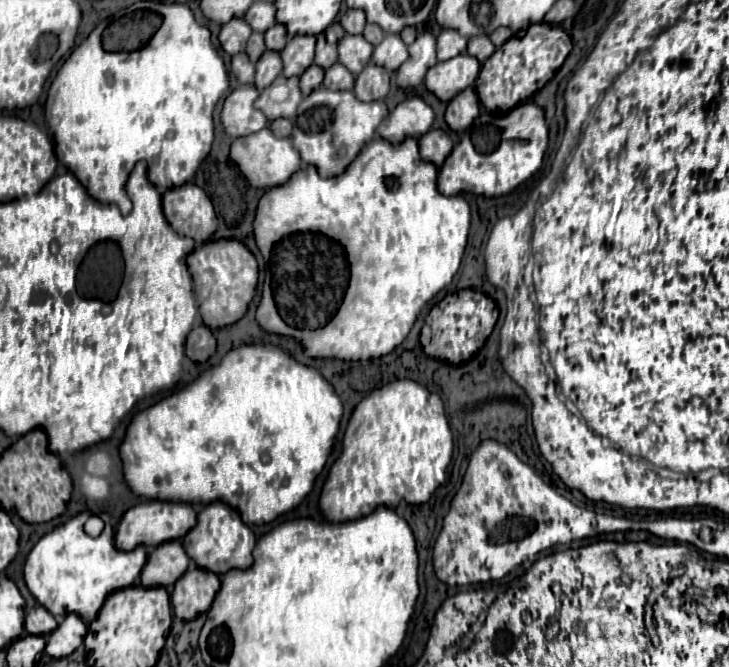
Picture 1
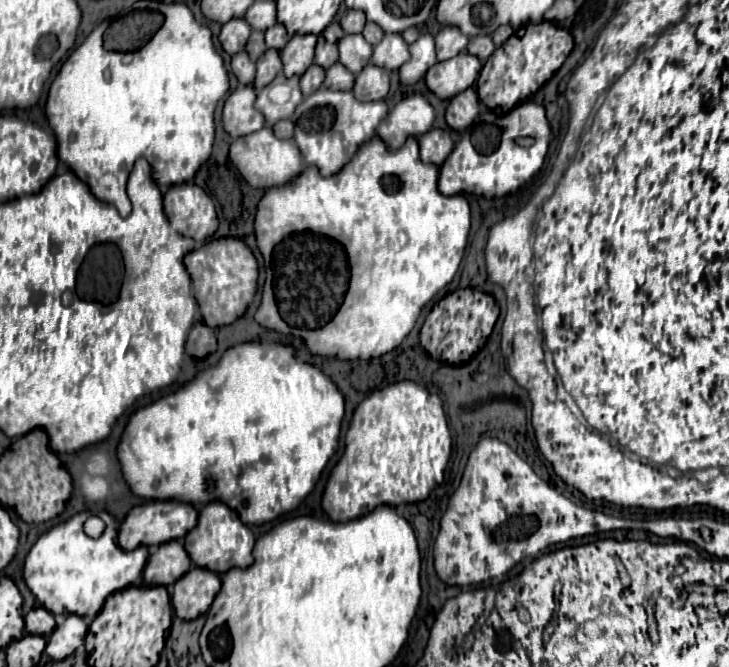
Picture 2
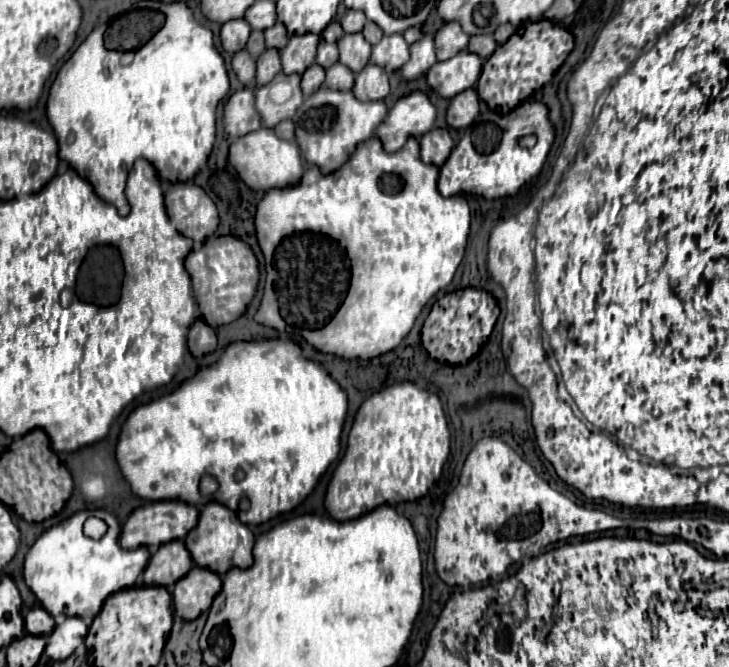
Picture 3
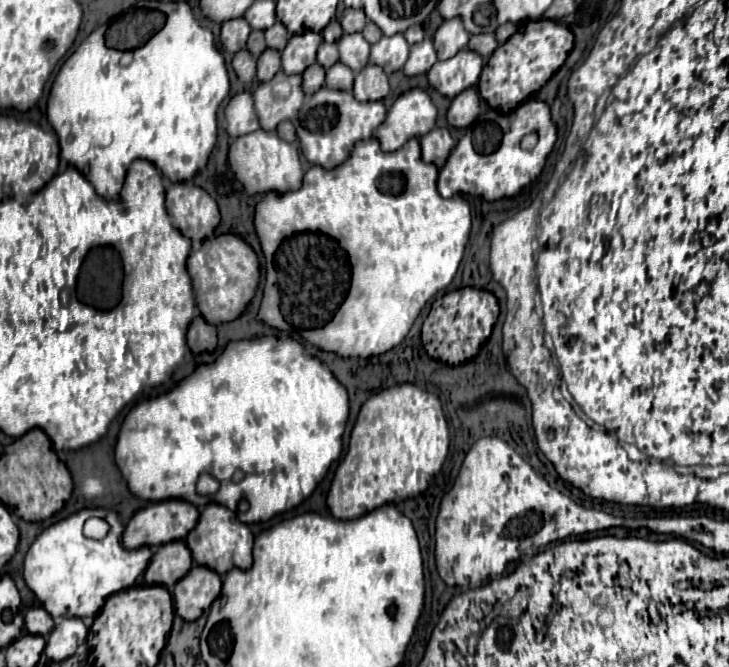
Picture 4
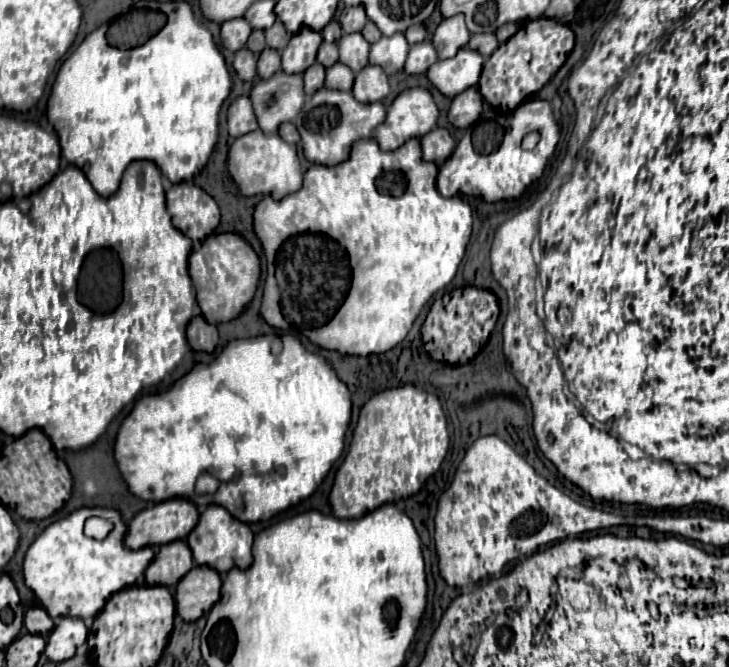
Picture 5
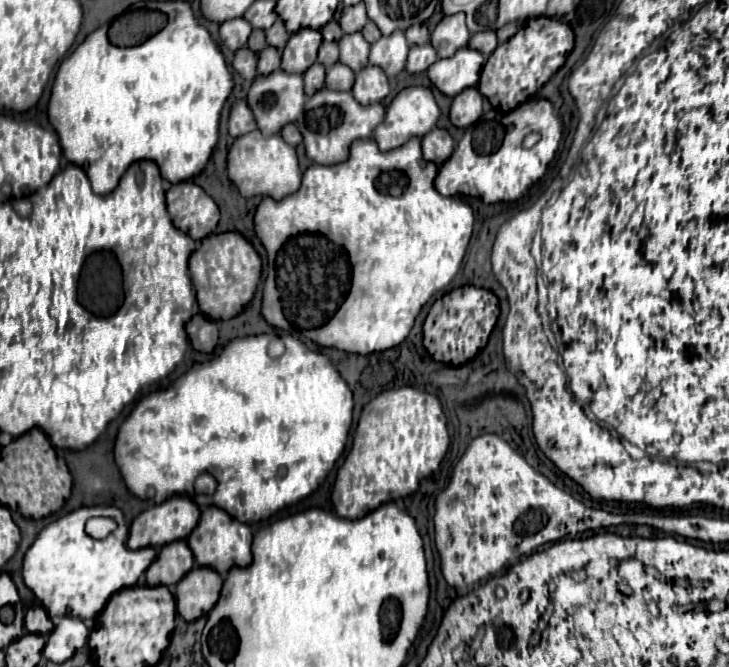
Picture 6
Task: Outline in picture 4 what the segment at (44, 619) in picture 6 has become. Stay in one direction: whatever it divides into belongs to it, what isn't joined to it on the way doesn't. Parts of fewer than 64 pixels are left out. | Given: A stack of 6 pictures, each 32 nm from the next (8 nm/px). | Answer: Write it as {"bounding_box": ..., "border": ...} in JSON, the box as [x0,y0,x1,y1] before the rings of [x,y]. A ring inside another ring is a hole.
{"bounding_box":[24,608,54,636],"border":[[[30,608],[28,614],[24,616],[24,626],[30,634],[48,636],[54,628],[54,620],[44,608]]]}

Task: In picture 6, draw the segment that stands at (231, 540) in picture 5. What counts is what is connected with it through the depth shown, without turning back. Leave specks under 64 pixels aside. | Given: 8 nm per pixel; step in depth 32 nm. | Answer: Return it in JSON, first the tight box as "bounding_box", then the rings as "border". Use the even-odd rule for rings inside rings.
{"bounding_box":[188,506,252,574],"border":[[[208,506],[202,512],[202,518],[200,518],[198,526],[194,528],[194,532],[188,536],[188,546],[194,552],[196,564],[214,568],[220,574],[226,574],[234,566],[238,566],[238,568],[250,566],[250,562],[252,562],[250,544],[252,544],[252,530],[246,524],[234,520],[226,510],[222,510],[218,506]]]}

